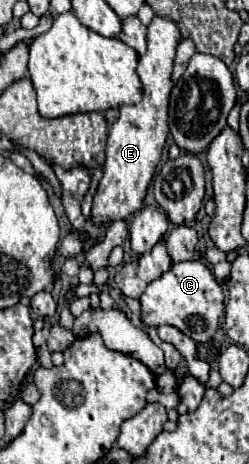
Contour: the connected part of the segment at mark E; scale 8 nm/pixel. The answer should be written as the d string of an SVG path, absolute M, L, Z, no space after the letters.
M154 17L148 25L148 51L138 61L138 77L144 85L144 97L136 105L122 105L118 121L110 127L106 143L106 163L102 167L104 175L94 195L92 223L102 225L116 219L126 219L142 209L146 189L154 177L156 165L160 161L162 149L168 137L168 101L170 89L174 87L172 69L174 55L180 45L180 29L176 21Z

